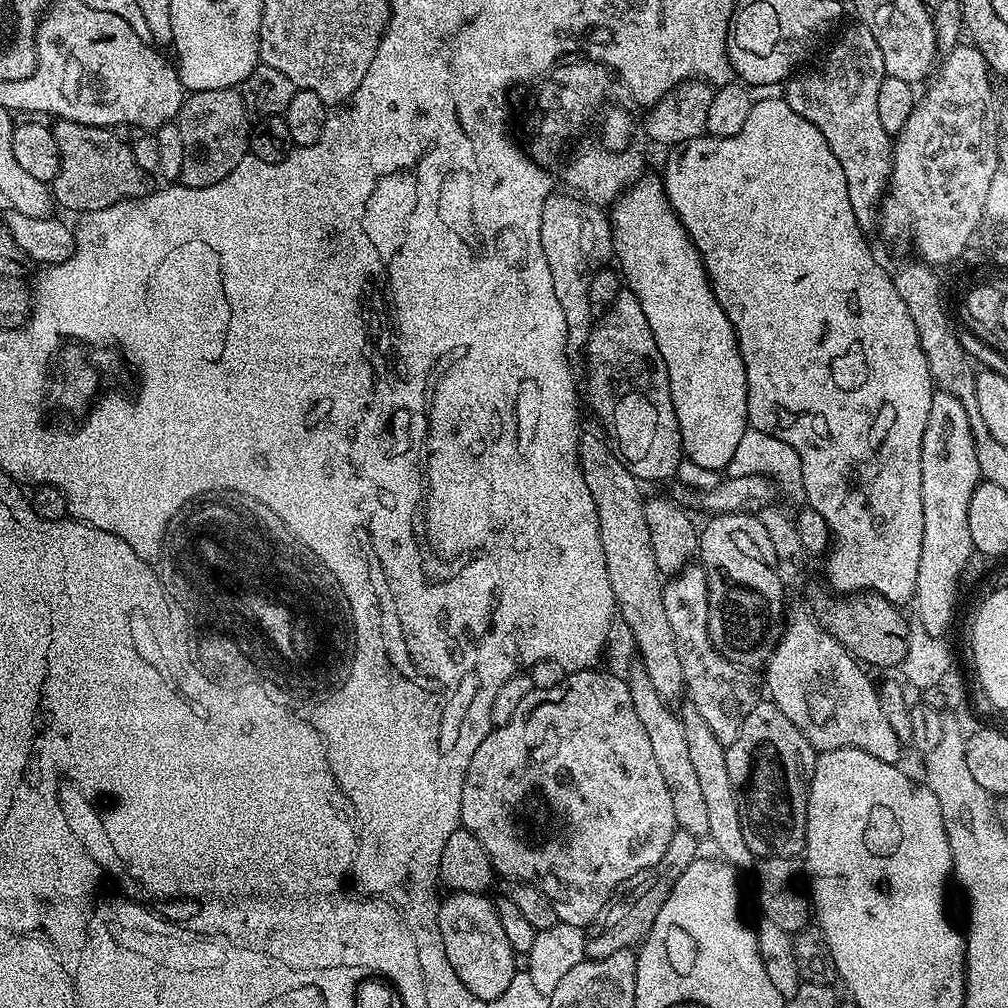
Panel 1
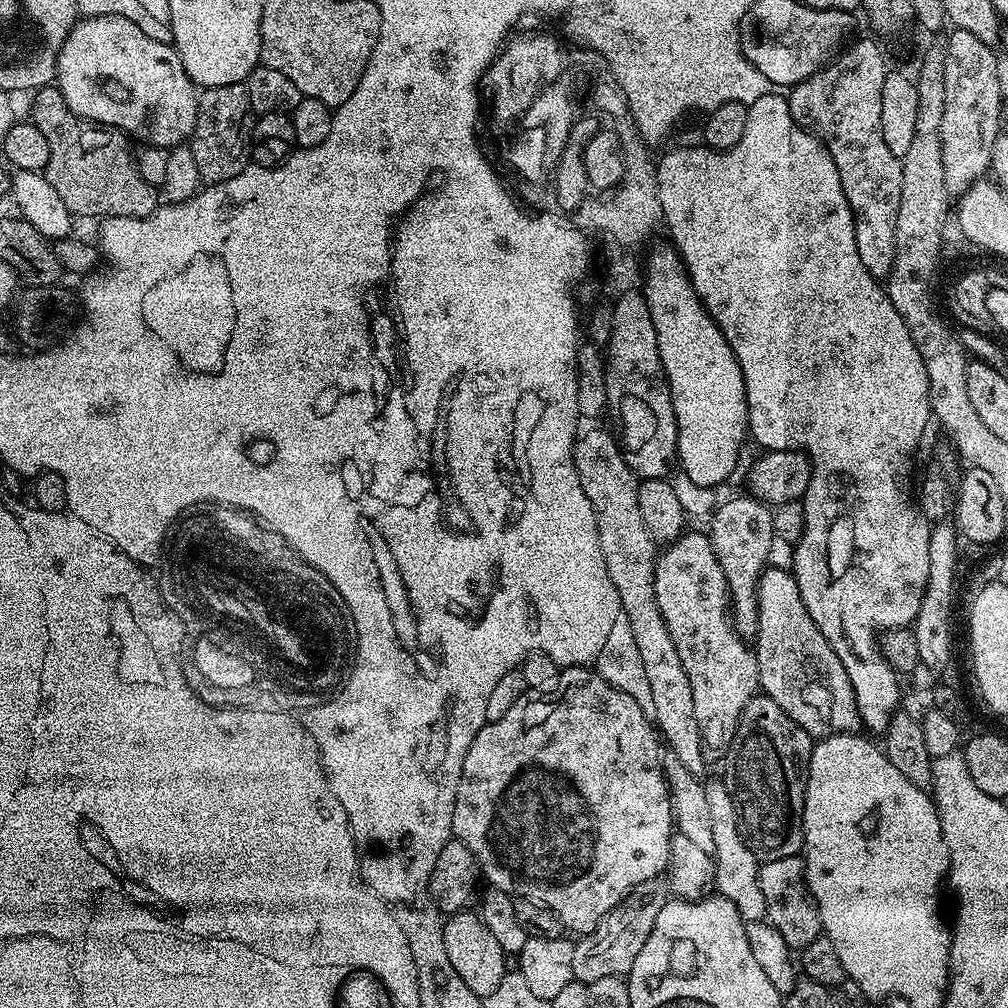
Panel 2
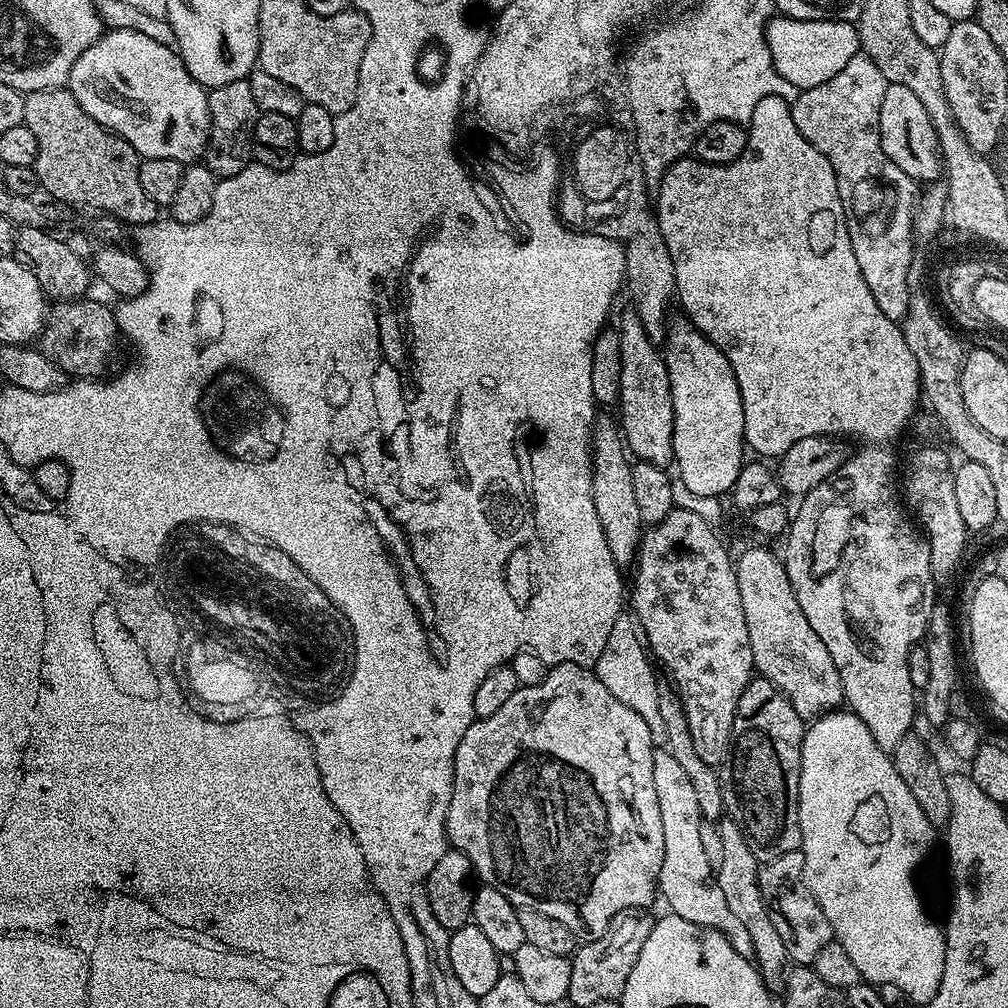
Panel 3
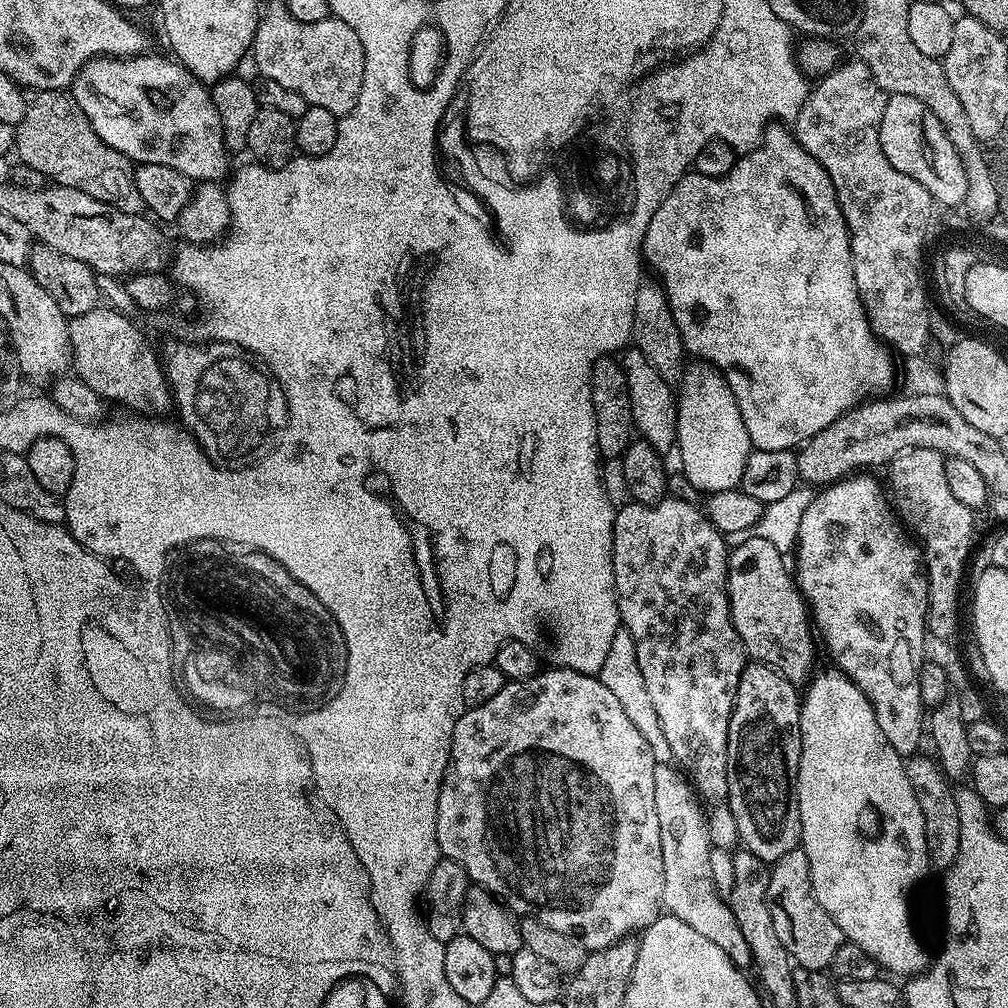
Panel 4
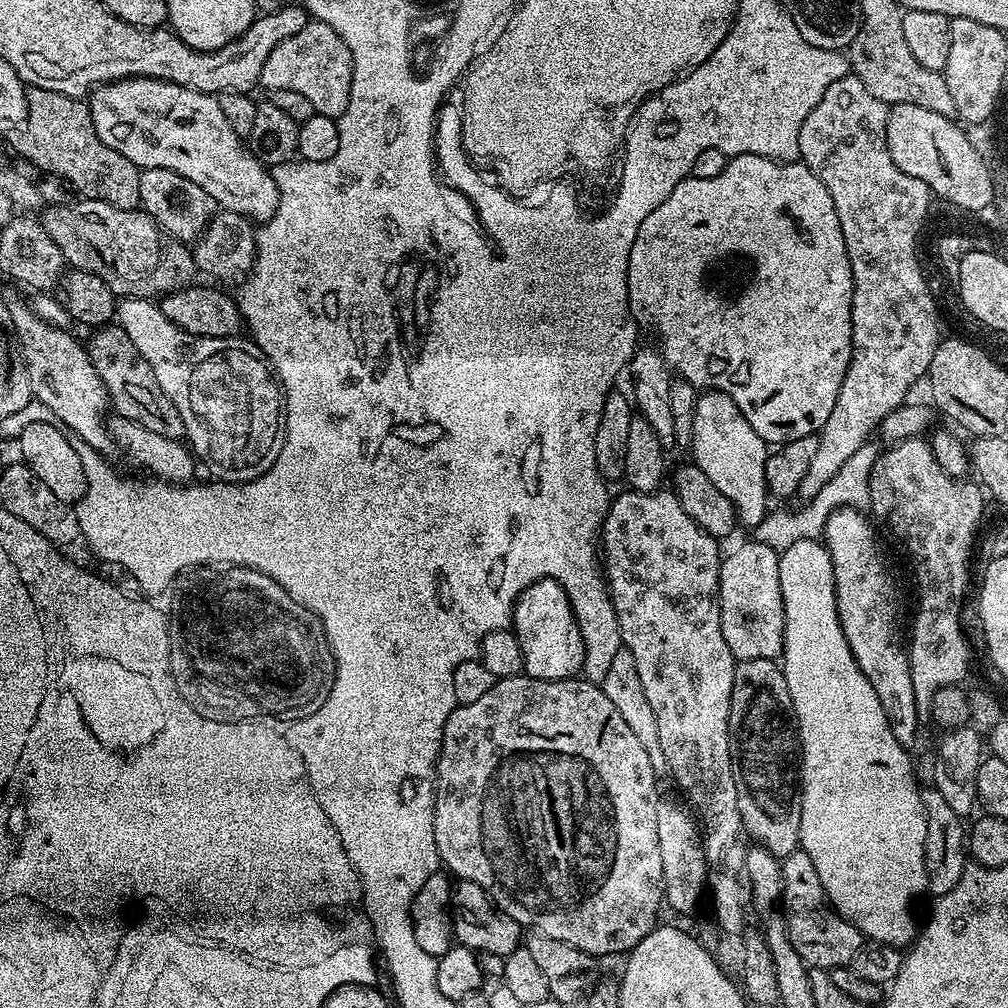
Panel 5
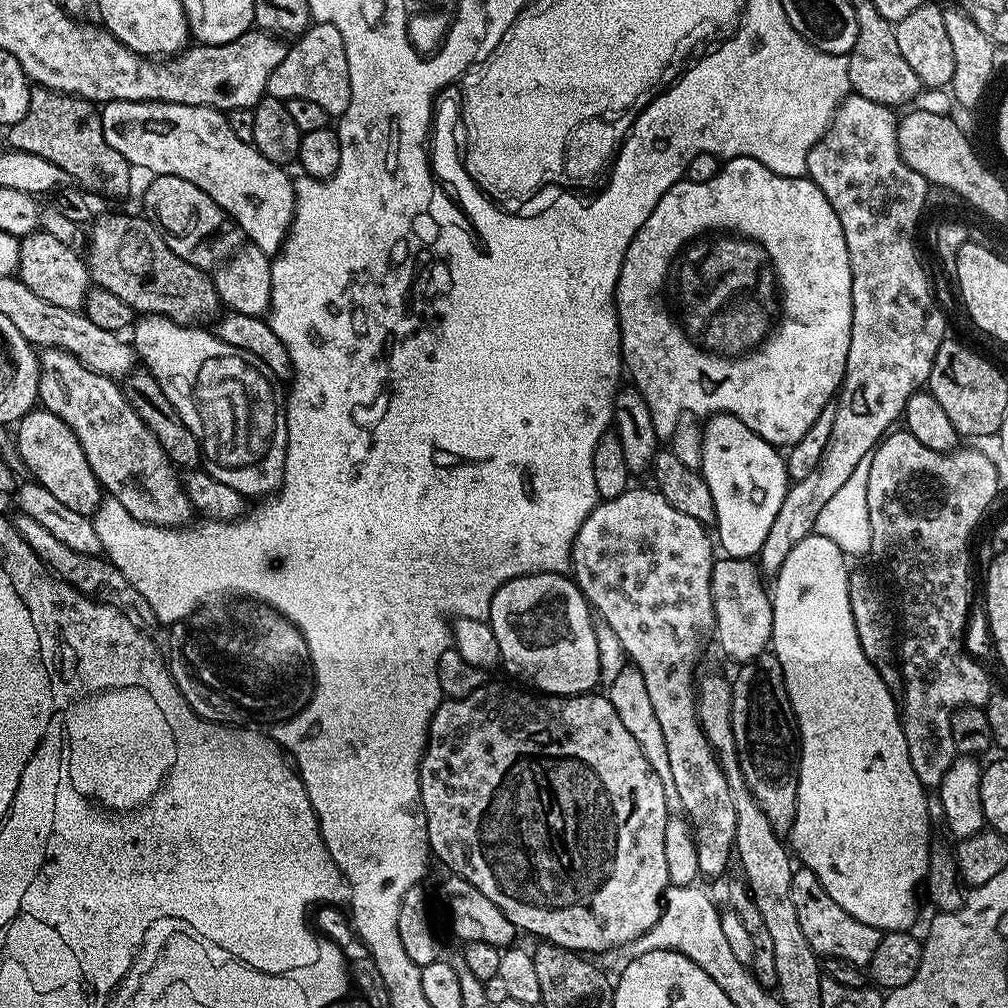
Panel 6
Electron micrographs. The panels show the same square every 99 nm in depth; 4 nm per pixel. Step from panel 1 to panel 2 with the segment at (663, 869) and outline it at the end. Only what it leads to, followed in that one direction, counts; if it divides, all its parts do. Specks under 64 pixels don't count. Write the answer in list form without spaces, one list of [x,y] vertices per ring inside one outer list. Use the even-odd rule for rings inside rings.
[[[667,879],[647,880],[638,885],[618,907],[610,910],[596,931],[581,935],[575,941],[575,979],[581,984],[589,984],[598,982],[598,978],[627,977],[634,966],[634,958],[638,958],[642,946],[646,946],[646,938],[650,938],[650,930],[654,930],[654,922],[658,922],[658,914],[669,899],[670,884]]]

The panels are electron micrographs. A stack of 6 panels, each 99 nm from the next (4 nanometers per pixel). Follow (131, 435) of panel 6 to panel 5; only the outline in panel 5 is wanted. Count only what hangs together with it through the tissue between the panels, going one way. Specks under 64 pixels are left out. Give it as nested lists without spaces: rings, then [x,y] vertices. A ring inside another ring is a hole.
[[[9,299],[7,306],[16,331],[16,340],[20,343],[20,353],[24,355],[26,374],[35,403],[46,406],[46,410],[50,410],[53,417],[77,441],[89,444],[101,454],[113,451],[112,435],[106,423],[110,412],[108,391],[102,378],[98,378],[98,370],[94,370],[87,347],[83,343],[79,344],[68,328],[58,328],[43,320],[25,301],[23,304],[20,300]]]

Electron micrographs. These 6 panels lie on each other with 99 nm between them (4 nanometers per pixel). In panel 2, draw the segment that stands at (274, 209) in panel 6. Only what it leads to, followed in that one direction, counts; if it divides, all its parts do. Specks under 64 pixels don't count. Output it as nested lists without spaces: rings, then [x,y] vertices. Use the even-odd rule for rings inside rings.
[[[130,18],[77,19],[58,54],[54,84],[75,116],[119,128],[144,146],[179,148],[195,128],[198,88],[186,74],[182,58],[172,44],[150,38]]]

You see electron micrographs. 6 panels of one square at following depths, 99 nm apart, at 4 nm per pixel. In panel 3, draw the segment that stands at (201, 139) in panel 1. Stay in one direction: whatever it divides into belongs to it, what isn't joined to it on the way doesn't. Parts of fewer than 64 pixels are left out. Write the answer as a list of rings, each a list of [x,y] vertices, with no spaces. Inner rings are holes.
[[[248,80],[230,82],[208,92],[212,122],[209,142],[205,148],[204,163],[217,179],[233,177],[251,161],[253,151],[252,131],[260,115]]]

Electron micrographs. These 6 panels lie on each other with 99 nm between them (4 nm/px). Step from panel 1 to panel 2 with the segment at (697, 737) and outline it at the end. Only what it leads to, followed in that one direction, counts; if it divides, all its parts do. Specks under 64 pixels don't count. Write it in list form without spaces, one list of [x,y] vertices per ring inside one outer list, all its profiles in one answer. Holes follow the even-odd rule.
[[[723,779],[707,781],[704,784],[706,790],[706,803],[710,814],[712,835],[714,837],[714,850],[711,853],[715,861],[715,891],[725,896],[730,902],[734,902],[734,910],[743,920],[765,919],[766,898],[762,898],[762,886],[760,885],[760,865],[756,855],[750,850],[750,846],[742,838],[740,823],[734,810],[734,802],[726,790]]]

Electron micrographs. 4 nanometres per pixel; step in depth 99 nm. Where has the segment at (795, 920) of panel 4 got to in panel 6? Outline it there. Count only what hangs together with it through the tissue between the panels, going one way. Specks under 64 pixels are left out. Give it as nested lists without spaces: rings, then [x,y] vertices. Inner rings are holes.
[[[797,867],[792,873],[790,882],[790,902],[794,902],[794,914],[798,914],[798,926],[802,926],[802,934],[806,934],[806,942],[816,952],[825,958],[840,958],[857,966],[867,966],[874,958],[874,950],[878,950],[881,932],[874,926],[866,926],[866,922],[858,922],[818,882],[816,875],[808,868]]]

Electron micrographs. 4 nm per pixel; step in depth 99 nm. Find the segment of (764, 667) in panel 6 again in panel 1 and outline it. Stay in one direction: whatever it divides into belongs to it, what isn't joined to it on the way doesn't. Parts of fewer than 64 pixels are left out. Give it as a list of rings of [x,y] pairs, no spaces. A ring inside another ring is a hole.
[[[764,698],[746,714],[738,738],[725,747],[724,753],[730,786],[734,786],[734,798],[738,798],[742,838],[746,838],[753,857],[799,857],[808,837],[808,788],[816,765],[816,749],[771,699]]]

